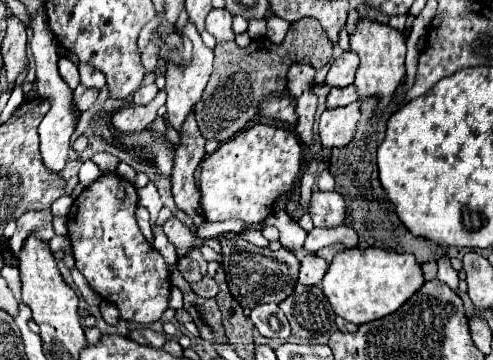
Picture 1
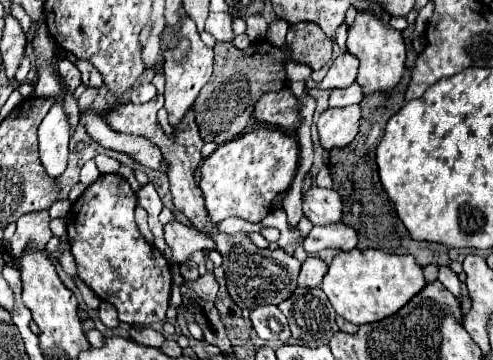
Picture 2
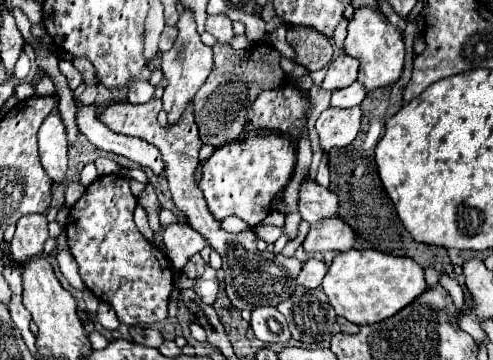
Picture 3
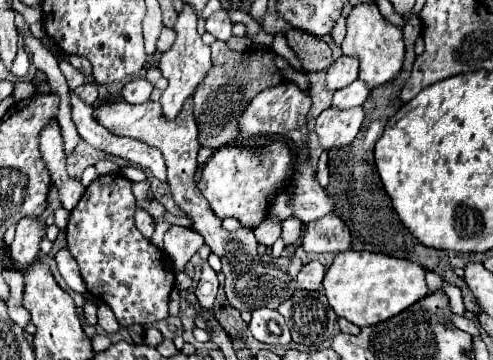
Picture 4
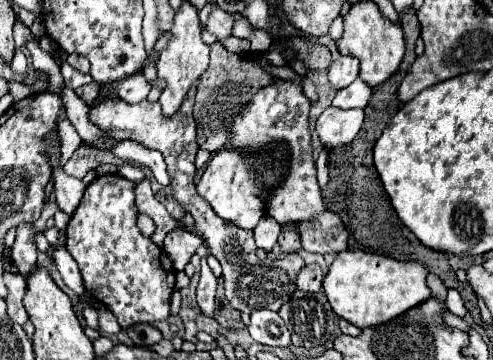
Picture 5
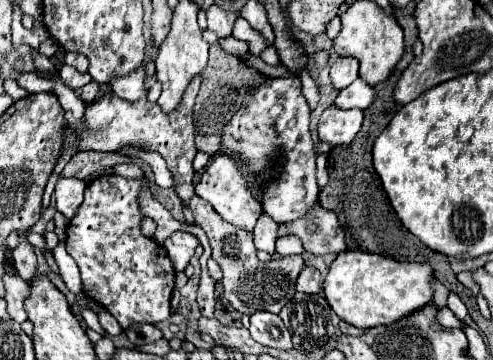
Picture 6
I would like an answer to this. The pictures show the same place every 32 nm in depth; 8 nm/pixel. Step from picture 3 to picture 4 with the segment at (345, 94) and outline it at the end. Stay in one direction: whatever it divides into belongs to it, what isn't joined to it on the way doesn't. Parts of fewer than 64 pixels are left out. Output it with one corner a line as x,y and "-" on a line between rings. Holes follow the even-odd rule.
354,80
350,86
336,90
334,98
332,98
332,106
336,108
354,108
354,106
362,106
364,100
368,98
370,90
366,88
364,82

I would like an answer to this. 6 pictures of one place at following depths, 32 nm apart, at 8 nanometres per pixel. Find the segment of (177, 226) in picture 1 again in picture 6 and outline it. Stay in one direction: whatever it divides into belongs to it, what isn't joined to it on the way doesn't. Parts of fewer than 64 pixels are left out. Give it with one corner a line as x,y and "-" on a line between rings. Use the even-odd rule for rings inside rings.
174,232
172,236
168,236
164,240
164,248
166,248
176,272
182,272
188,266
198,244
200,244
200,240
188,232

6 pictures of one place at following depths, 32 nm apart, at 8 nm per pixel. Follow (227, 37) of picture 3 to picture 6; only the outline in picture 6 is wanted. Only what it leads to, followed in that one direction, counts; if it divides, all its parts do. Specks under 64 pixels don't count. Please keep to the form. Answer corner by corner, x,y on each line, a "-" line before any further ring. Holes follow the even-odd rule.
212,4
208,8
208,30
212,30
218,38
226,38
232,34
232,26
236,18
238,14
224,12
222,8
216,8
216,4

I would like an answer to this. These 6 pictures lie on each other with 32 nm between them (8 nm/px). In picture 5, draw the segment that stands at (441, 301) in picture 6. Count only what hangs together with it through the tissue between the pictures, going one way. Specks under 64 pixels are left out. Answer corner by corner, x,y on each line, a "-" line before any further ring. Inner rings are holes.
428,274
426,282
428,282
428,288
430,288
432,296
436,296
436,298
440,298
440,300
446,298
446,286
444,286
444,282
442,282
436,274

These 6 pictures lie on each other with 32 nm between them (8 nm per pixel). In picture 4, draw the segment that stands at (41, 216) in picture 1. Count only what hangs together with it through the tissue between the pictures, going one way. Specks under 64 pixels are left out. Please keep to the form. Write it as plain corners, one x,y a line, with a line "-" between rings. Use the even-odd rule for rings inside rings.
22,218
16,224
16,238
10,246
10,254
20,270
36,260
42,238
46,238
46,224
40,218

